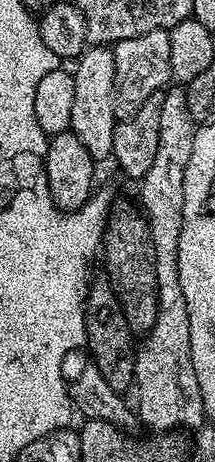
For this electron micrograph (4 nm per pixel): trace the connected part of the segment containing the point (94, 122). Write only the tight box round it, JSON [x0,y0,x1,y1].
[70,46,116,161]

